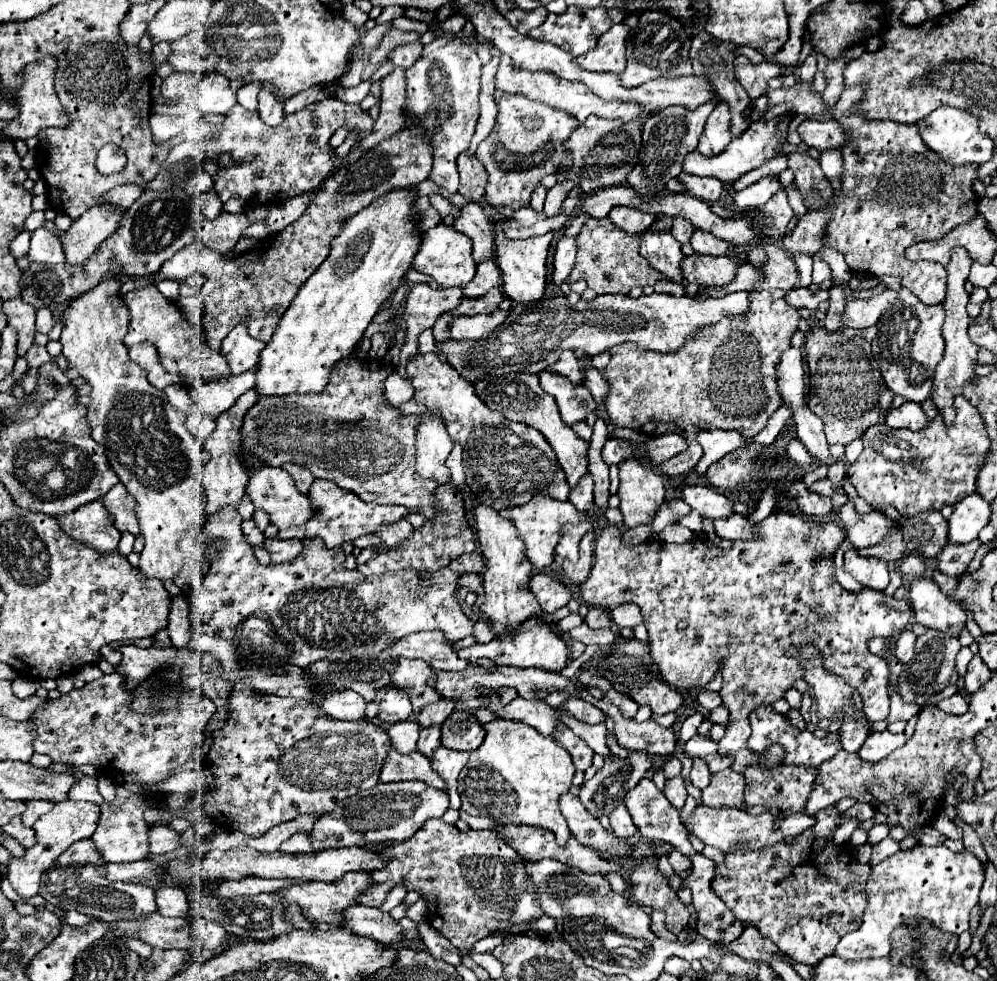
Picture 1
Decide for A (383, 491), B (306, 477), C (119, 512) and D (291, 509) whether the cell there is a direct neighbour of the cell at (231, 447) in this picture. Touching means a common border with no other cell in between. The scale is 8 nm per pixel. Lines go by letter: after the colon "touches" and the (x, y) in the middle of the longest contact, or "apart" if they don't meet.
A: touches (243, 420)
B: apart
C: apart
D: touches (247, 495)

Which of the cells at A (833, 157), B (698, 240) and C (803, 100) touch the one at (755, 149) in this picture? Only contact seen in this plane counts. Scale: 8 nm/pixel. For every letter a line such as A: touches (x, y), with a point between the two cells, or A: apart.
A: apart
B: apart
C: touches (769, 120)

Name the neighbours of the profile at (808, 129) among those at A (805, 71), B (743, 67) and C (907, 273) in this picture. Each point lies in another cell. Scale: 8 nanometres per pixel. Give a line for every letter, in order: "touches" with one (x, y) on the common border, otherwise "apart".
A: apart
B: apart
C: touches (843, 130)

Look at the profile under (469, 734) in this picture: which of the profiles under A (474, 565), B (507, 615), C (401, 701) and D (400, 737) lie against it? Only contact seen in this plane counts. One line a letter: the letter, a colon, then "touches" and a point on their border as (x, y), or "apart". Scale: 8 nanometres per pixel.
A: apart
B: apart
C: apart
D: apart

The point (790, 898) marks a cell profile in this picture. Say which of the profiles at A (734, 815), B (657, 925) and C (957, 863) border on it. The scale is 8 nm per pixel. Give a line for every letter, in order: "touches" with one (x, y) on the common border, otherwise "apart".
A: touches (764, 848)
B: apart
C: touches (861, 915)

